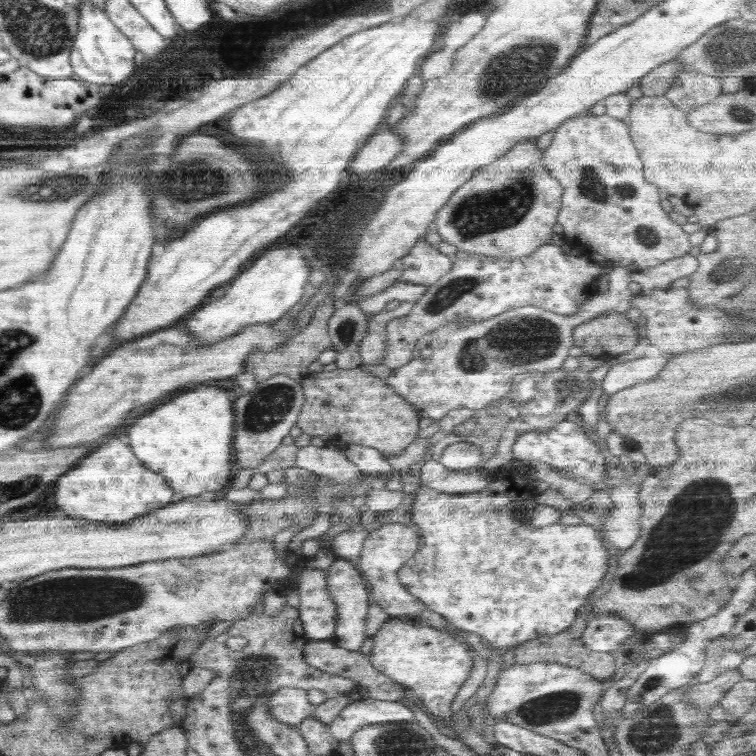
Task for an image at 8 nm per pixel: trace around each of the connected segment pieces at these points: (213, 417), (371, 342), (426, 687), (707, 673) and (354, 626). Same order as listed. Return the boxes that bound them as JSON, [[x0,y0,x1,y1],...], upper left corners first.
[[123,383,234,498],[359,301,413,366],[368,617,474,727],[696,635,746,683],[325,555,368,651]]

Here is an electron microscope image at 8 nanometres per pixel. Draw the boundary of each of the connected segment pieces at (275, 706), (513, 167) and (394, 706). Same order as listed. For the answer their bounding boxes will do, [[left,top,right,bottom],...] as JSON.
[[267,687,314,728],[432,140,563,260],[329,699,415,741]]

